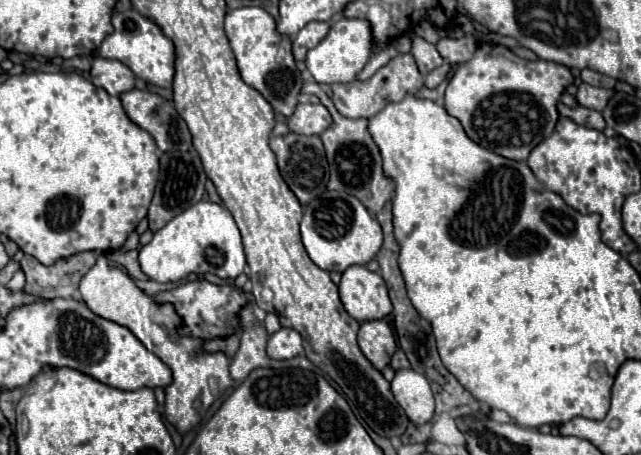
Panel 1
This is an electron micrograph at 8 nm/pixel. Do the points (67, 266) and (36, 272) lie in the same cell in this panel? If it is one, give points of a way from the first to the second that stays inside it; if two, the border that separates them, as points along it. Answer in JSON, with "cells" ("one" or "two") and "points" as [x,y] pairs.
{"cells":"one","points":[[44,279]]}

